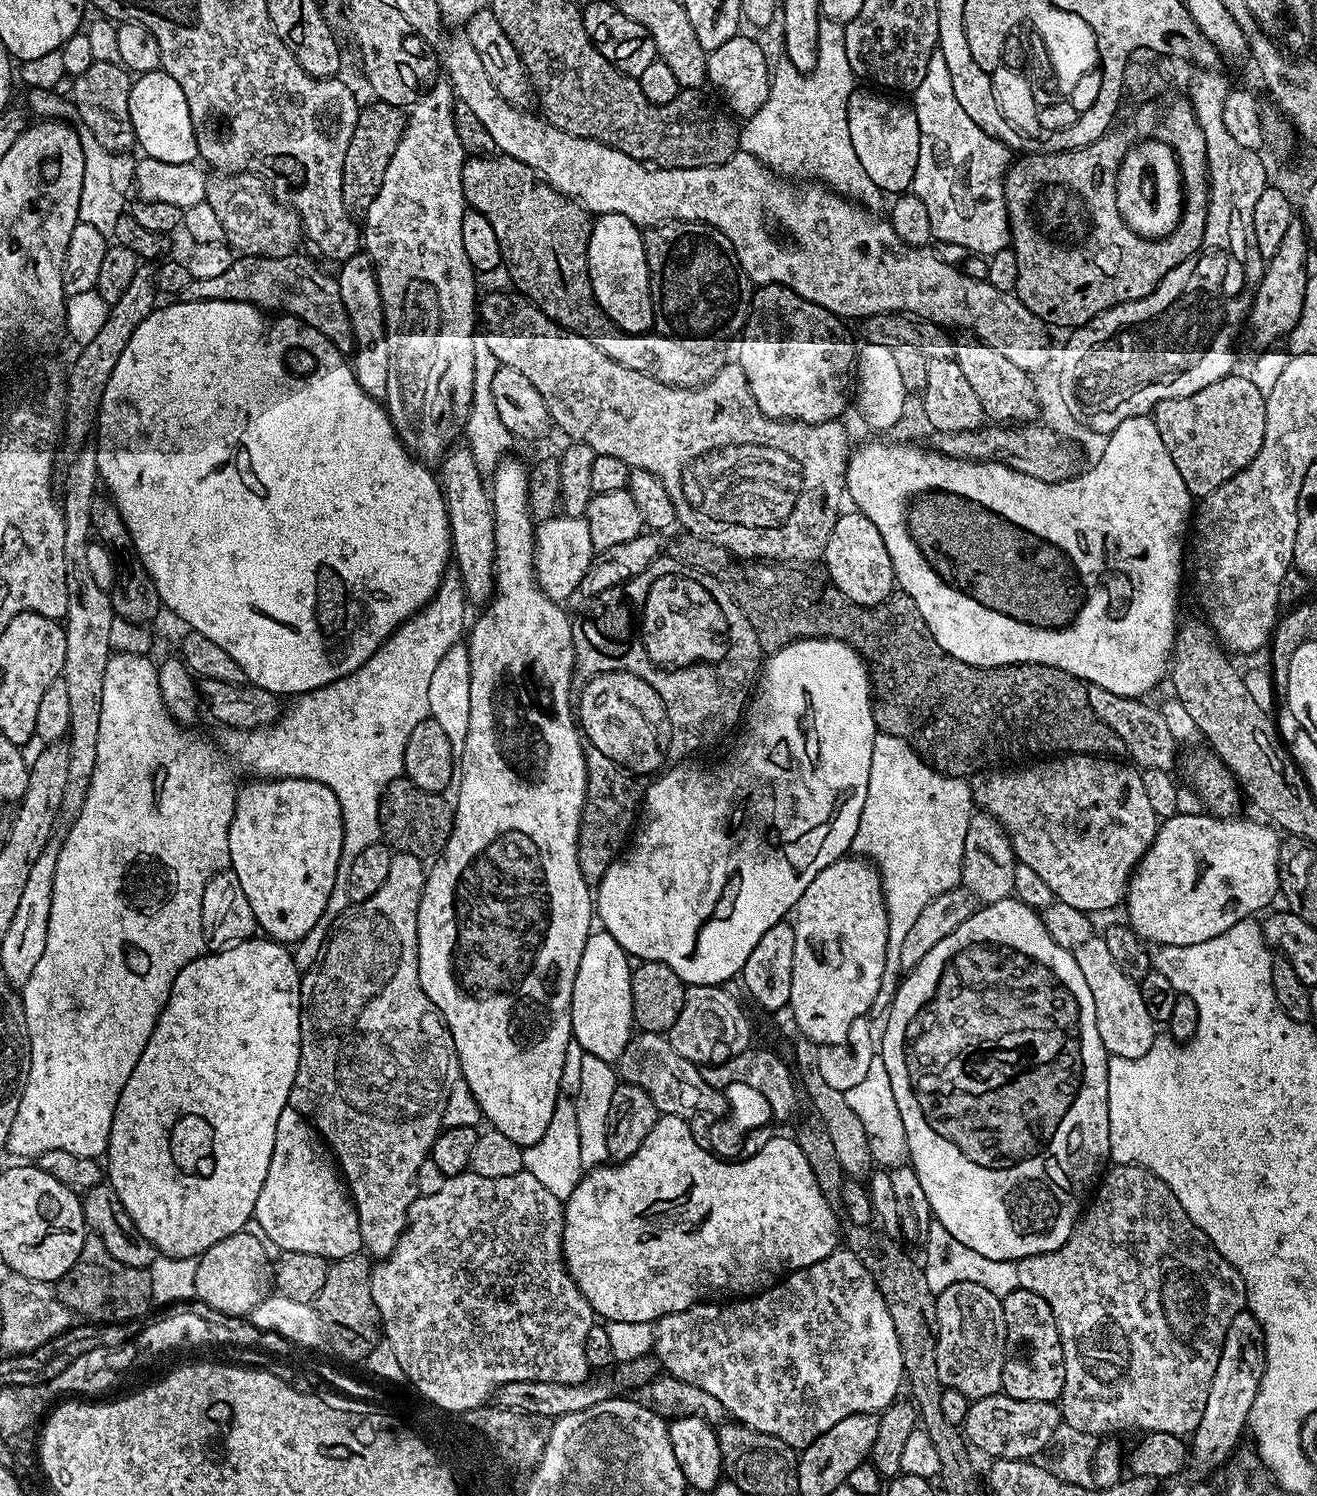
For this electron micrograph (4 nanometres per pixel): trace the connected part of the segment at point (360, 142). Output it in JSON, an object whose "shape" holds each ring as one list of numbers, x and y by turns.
{"shape":[[372,102,369,108,360,112,356,120,356,129,347,137,344,173,342,174,342,198,345,205,352,203,367,205,378,198,378,190,382,186,382,178,386,174,386,166,390,166,390,158,394,150,398,150,398,142,404,136,406,123,405,109,395,108,389,104]]}

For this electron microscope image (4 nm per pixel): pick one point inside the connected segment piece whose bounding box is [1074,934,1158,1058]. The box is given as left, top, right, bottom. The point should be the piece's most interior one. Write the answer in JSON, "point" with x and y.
{"point":[1124,1024]}

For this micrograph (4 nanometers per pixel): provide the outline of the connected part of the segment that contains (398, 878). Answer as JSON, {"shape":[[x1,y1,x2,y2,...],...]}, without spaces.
{"shape":[[396,852,390,862,390,874,386,874,386,882,370,898,360,904,352,904,327,929,327,940,324,943,323,955,315,968,307,973,302,980,300,1003,302,1019,300,1022,300,1065,294,1078,294,1086,288,1095,291,1107,299,1110,317,1133,330,1145,339,1171,346,1181,346,1187,356,1206,358,1226,360,1227,360,1243,363,1251,372,1258,383,1258,391,1254,399,1242,404,1228,408,1225,408,1211,418,1195,418,1166,429,1159,432,1144,442,1131,444,1107,450,1098,450,1090,461,1080,460,1059,454,1046,452,1031,444,1021,444,1015,426,998,418,978,418,906,424,893,426,864,414,854]]}

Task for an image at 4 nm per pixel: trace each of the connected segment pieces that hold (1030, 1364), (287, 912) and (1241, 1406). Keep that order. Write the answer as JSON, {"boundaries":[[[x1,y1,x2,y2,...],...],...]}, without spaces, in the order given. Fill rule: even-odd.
{"boundaries":[[[1019,1287,1015,1288,1009,1296,1003,1297,1002,1303,1008,1335,1008,1349,1004,1355,1005,1362,1002,1370,1003,1395,1019,1400,1059,1401,1064,1385,1064,1355,1062,1354,1060,1331,1046,1298,1038,1298,1038,1294]],[[267,778,249,779,249,784,244,784,236,792,236,810,232,814,232,825,230,826,230,838,228,839,228,853,231,871,235,872,238,882,242,882,242,890,246,898,250,898,250,910,254,910,259,931,265,937,280,941,285,946,295,945,304,935,309,934,314,924,324,920,324,911,332,900,332,891,336,888,336,875,341,875,340,855,345,855,344,849,344,815,340,809,338,798,334,790,330,790,328,784,320,780,307,780,306,778,282,778,281,780,270,780]],[[1245,1310,1234,1314,1230,1326,1226,1326,1226,1338,1222,1354,1218,1358,1218,1370,1214,1382,1210,1382,1210,1394,1206,1398,1206,1410,1202,1410,1202,1422,1198,1422,1190,1436,1190,1464,1196,1467,1192,1480,1205,1479,1204,1472,1212,1472,1235,1448,1240,1435,1245,1435,1248,1412,1254,1406,1254,1398,1260,1389,1264,1367,1264,1331,1252,1313]]]}

